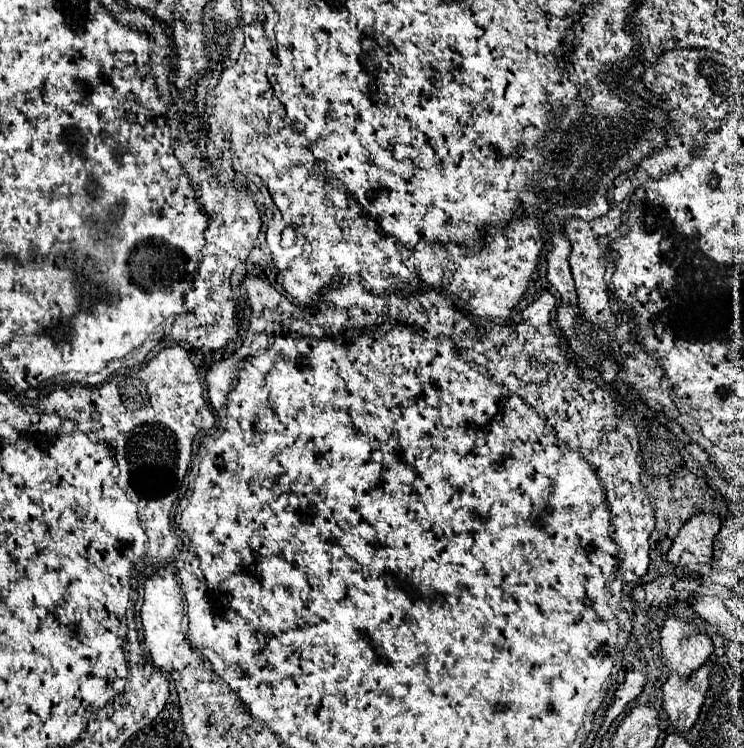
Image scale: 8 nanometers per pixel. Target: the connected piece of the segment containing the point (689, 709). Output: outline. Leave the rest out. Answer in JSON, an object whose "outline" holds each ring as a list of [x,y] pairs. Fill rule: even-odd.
{"outline":[[[708,660],[700,670],[692,672],[686,680],[678,674],[670,674],[662,686],[662,706],[668,720],[682,732],[688,732],[698,718],[704,696],[710,688],[712,662]]]}

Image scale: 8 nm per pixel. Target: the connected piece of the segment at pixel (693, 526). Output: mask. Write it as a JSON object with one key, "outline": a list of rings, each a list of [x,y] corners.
{"outline":[[[694,514],[680,528],[674,544],[668,552],[672,566],[686,566],[698,574],[712,570],[712,540],[720,530],[720,518],[716,514]]]}

